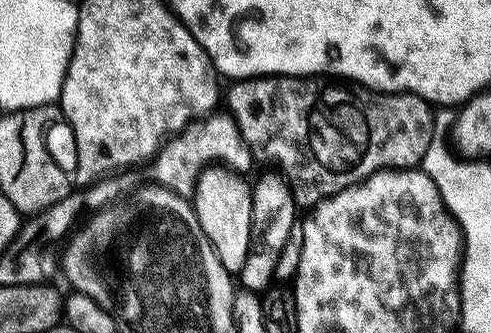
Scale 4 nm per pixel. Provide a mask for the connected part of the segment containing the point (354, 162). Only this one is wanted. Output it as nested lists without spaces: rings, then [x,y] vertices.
[[[264,75],[229,85],[224,91],[224,103],[230,106],[229,114],[244,143],[270,143],[270,161],[278,167],[286,163],[284,175],[299,208],[312,209],[322,199],[355,187],[378,171],[417,168],[436,135],[431,104],[419,95],[372,91],[346,81],[300,75]]]

